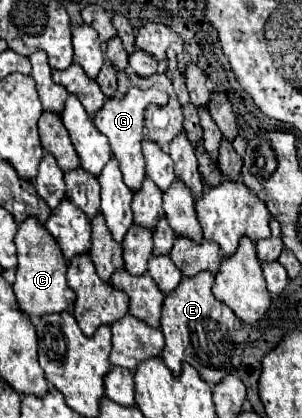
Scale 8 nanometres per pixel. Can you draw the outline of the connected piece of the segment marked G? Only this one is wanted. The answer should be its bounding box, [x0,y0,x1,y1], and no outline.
[94,87,166,191]

